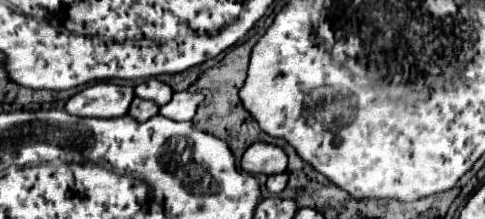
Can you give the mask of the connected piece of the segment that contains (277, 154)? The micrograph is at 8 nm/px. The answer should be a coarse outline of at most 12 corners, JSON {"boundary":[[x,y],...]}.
{"boundary":[[268,143],[250,145],[242,171],[286,171],[288,157]]}

